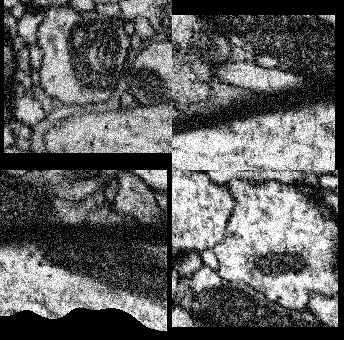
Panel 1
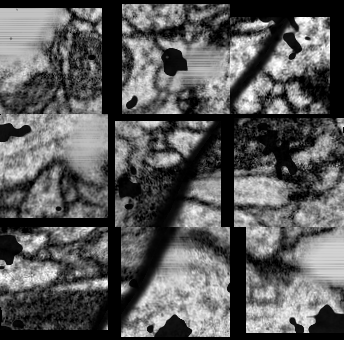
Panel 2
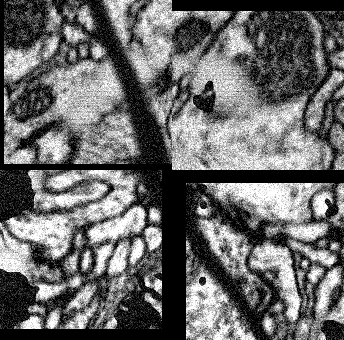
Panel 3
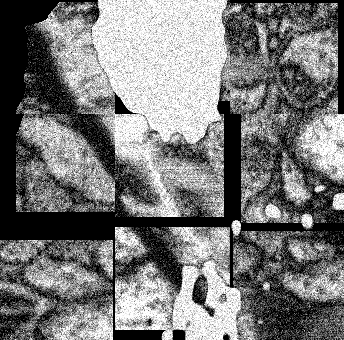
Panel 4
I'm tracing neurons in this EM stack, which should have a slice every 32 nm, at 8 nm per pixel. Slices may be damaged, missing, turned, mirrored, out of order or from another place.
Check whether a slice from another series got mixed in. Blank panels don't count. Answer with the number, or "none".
3

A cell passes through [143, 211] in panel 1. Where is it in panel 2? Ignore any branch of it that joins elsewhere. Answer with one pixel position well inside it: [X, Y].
[43, 202]

